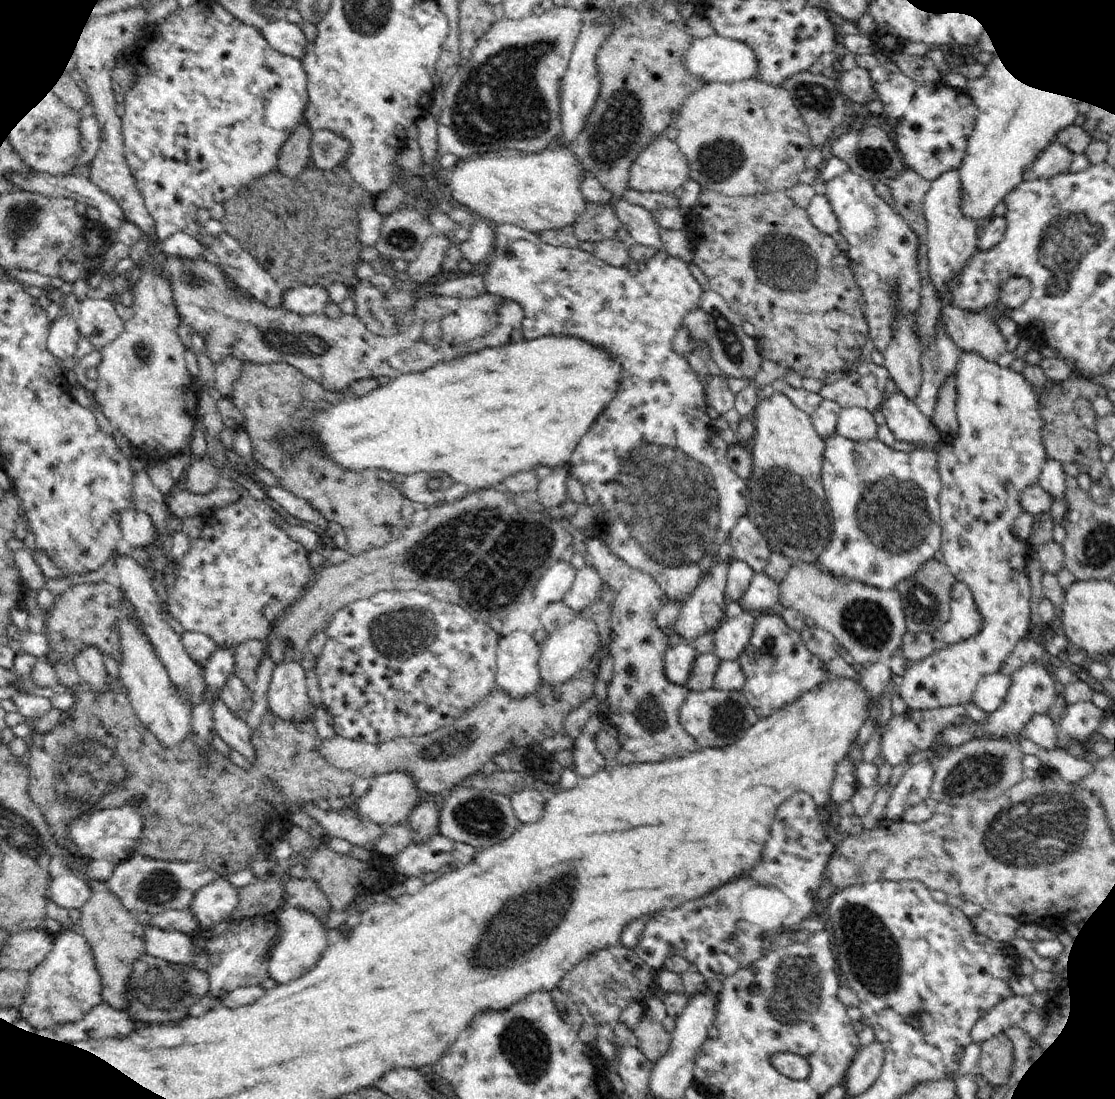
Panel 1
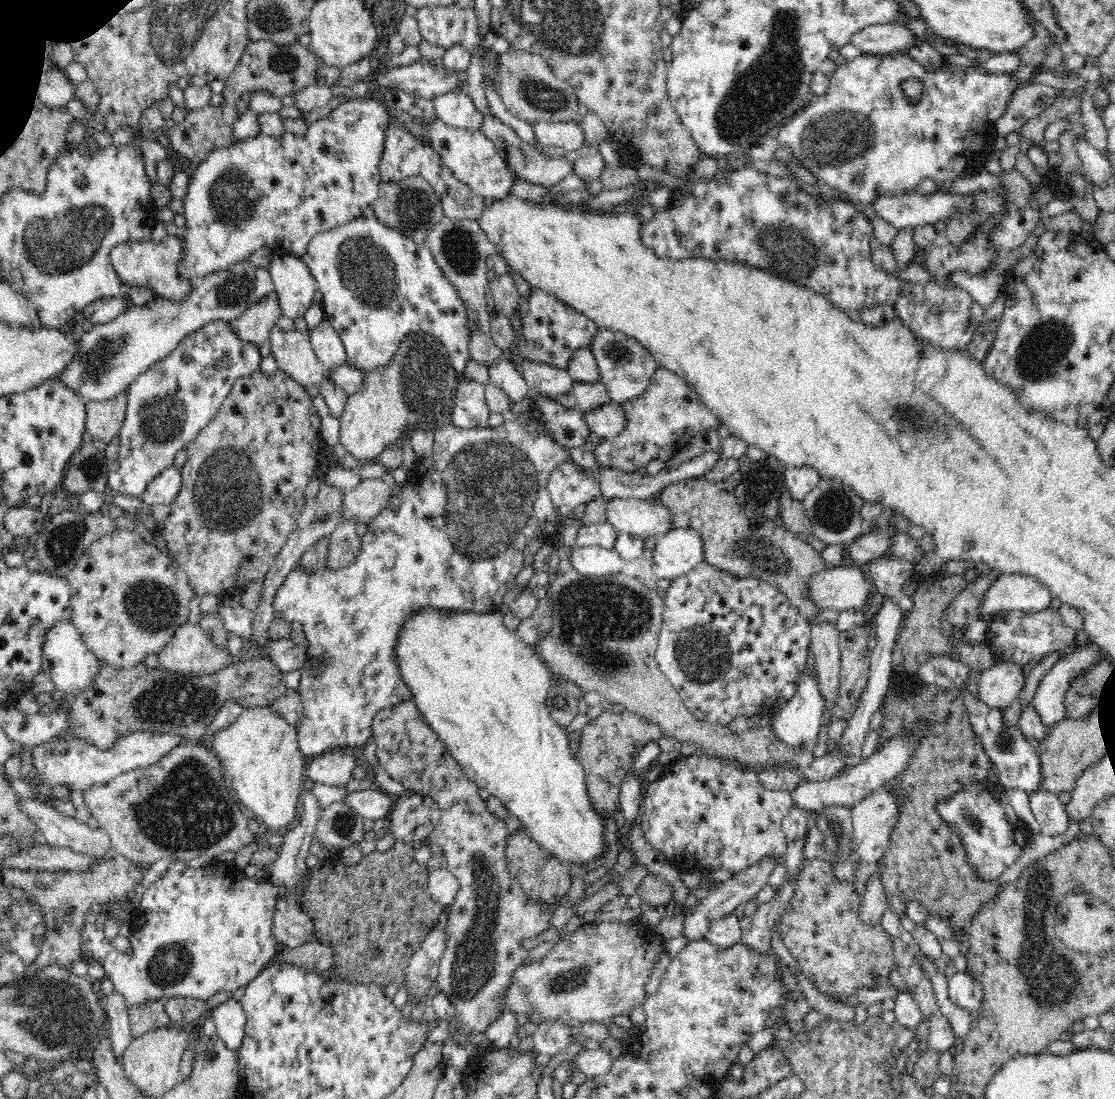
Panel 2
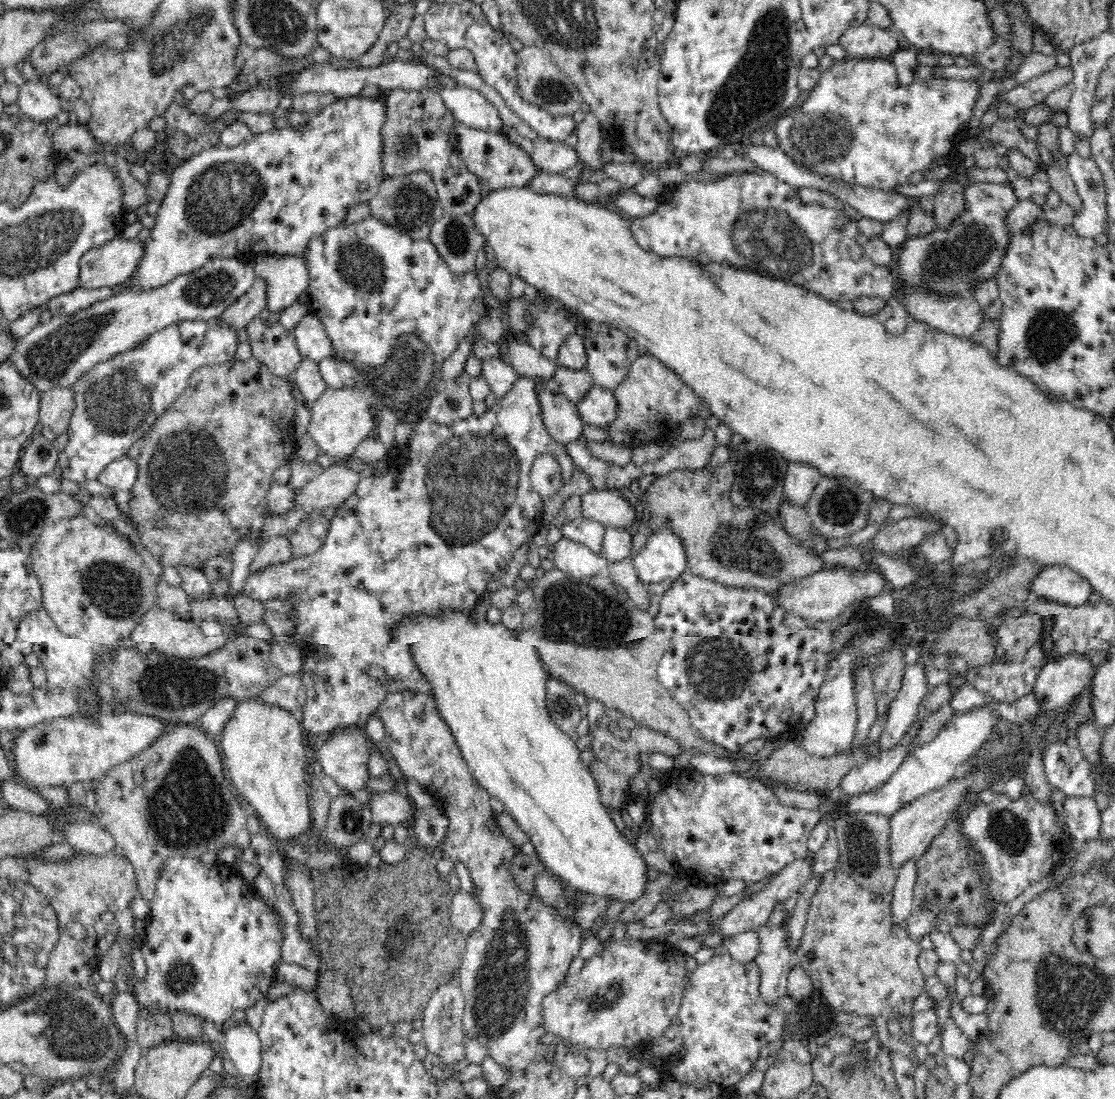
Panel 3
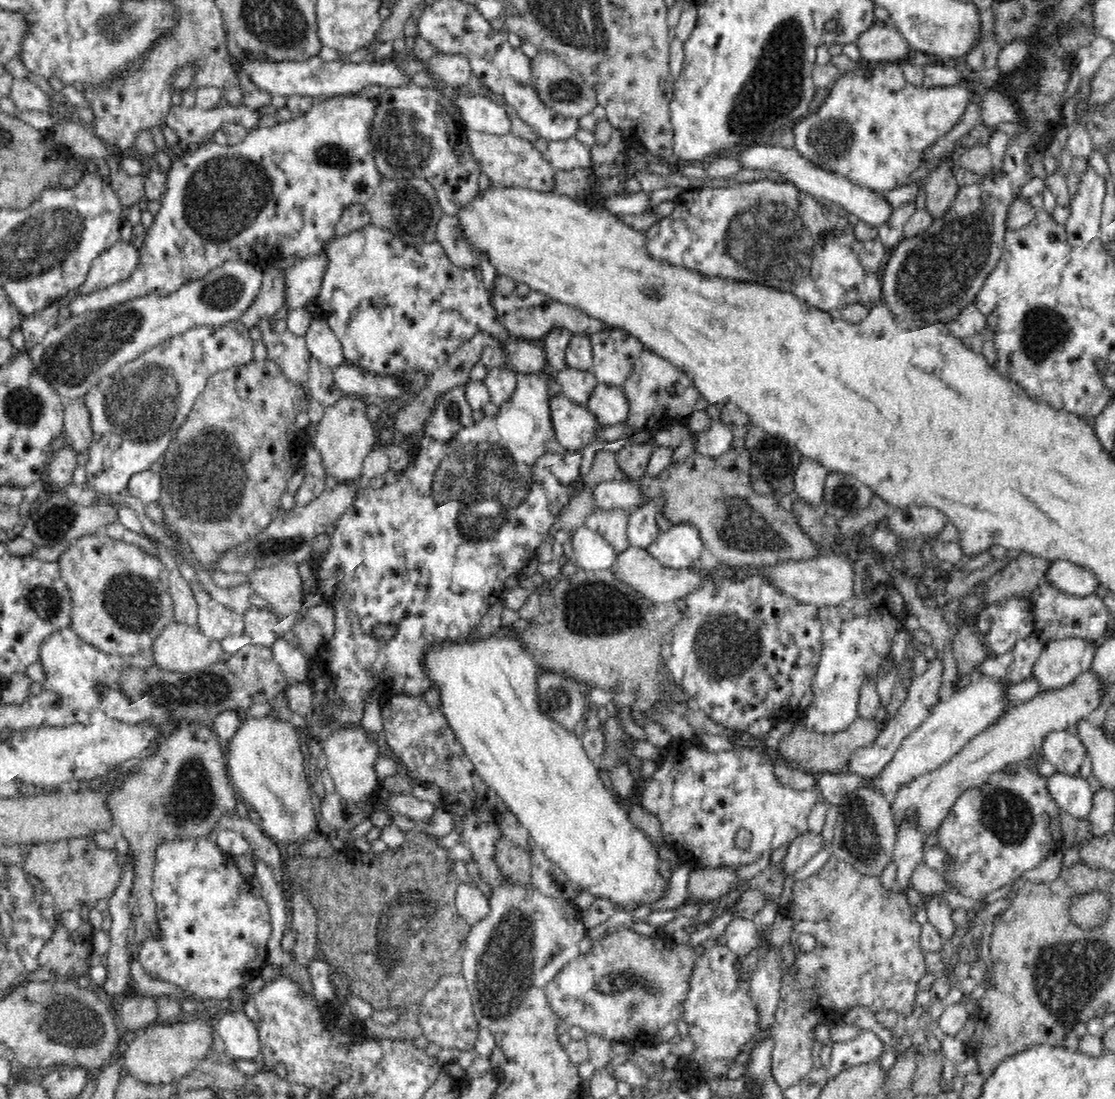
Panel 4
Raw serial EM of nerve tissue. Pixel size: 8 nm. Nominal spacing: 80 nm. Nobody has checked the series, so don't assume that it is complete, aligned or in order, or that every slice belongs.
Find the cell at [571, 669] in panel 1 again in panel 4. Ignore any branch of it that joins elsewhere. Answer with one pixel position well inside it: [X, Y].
[614, 494]

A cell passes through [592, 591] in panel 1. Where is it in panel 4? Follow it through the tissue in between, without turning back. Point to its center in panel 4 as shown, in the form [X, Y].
[614, 528]

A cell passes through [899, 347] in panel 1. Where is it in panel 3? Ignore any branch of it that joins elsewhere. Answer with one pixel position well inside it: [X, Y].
[247, 308]

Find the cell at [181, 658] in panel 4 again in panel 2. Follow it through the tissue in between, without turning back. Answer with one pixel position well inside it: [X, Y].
[189, 652]

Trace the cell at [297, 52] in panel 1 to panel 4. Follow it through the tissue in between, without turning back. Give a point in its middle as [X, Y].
[240, 1036]

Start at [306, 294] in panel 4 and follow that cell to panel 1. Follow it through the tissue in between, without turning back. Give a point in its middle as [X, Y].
[904, 420]

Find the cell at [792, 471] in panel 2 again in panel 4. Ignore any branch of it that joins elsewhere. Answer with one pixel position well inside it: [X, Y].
[810, 476]

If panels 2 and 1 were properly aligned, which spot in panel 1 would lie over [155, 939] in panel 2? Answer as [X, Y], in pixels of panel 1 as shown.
[395, 6]

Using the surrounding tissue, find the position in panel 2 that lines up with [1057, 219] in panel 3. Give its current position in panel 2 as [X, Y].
[1067, 220]

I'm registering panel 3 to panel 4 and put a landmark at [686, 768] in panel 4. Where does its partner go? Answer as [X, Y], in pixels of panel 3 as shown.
[684, 786]

